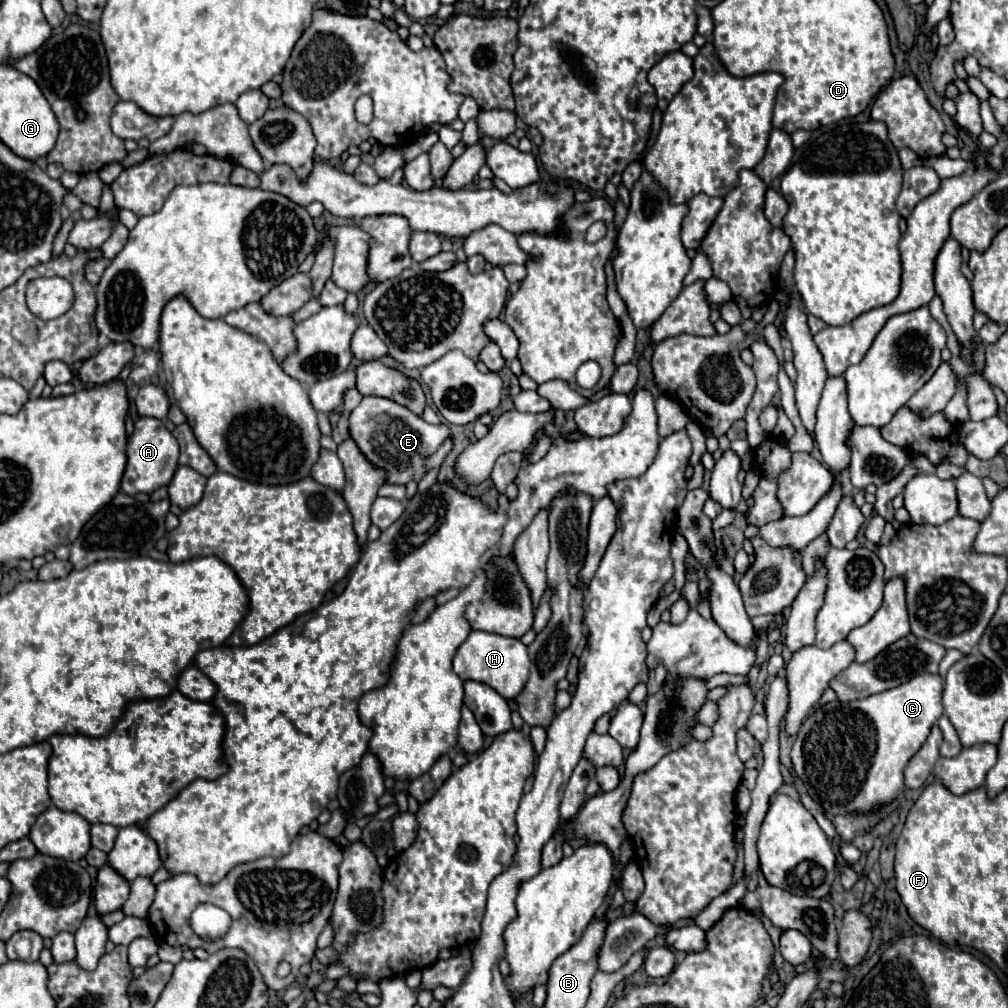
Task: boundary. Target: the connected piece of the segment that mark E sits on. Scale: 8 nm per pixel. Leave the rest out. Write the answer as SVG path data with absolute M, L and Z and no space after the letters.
M364 396L362 402L352 410L350 436L370 462L388 472L390 484L408 484L410 480L420 480L426 470L440 466L446 454L452 450L450 432L444 424L428 424L414 412L408 412L408 408L376 396Z

